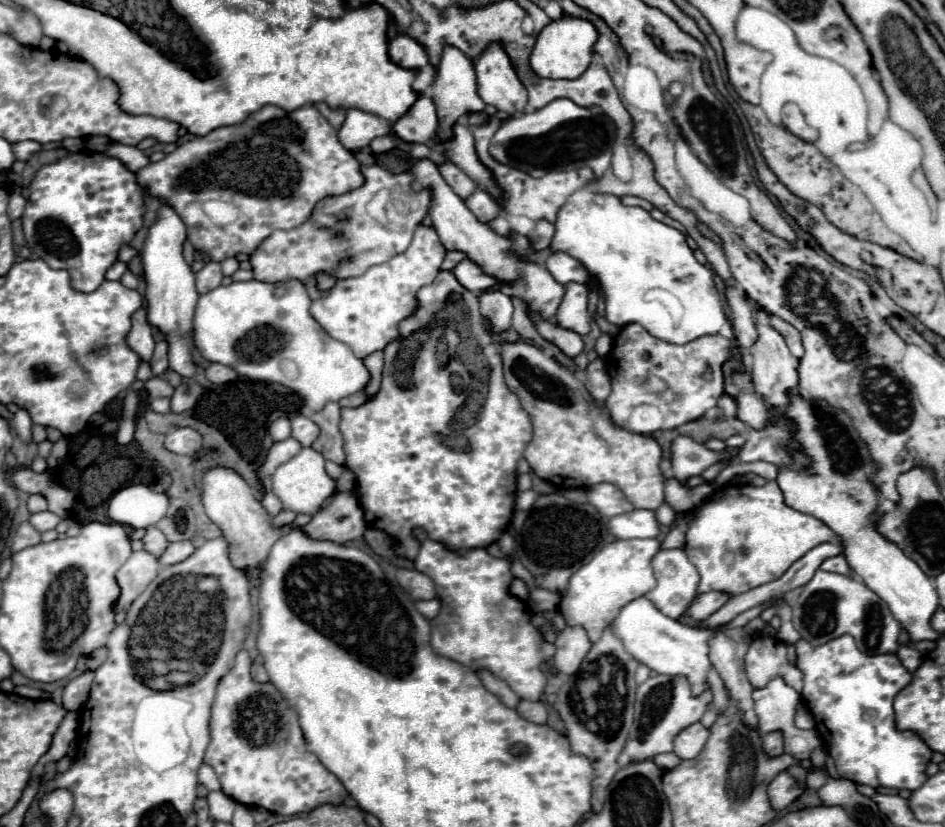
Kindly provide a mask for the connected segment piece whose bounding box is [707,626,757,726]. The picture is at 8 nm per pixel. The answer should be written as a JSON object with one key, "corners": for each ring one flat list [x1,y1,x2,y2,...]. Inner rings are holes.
{"corners":[[707,628,713,632,709,640,709,660,719,670,725,686,739,700,739,710,747,726,757,726,751,704,751,684,745,674,745,654,753,640,743,628]]}

